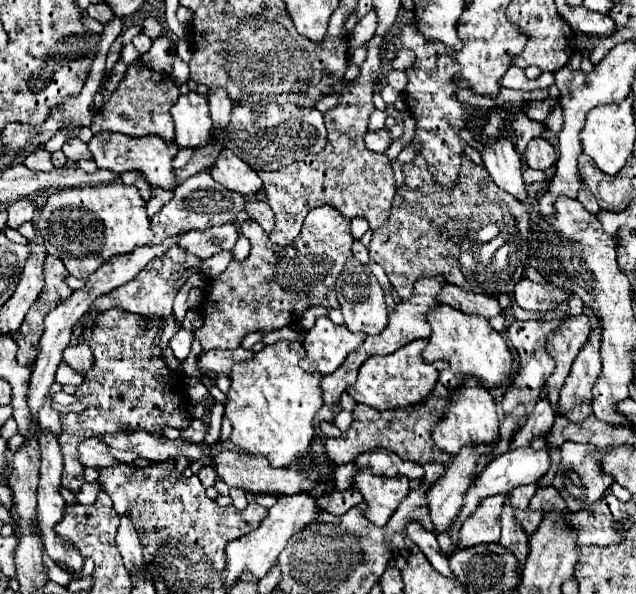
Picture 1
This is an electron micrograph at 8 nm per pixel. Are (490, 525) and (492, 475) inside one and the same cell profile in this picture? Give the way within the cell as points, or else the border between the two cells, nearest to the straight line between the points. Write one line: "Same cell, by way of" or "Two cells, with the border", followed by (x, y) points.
Two cells, with the border (460, 548), (460, 533), (463, 524), (476, 512), (476, 509), (480, 506), (480, 503), (486, 497), (491, 497), (492, 495), (508, 495)

